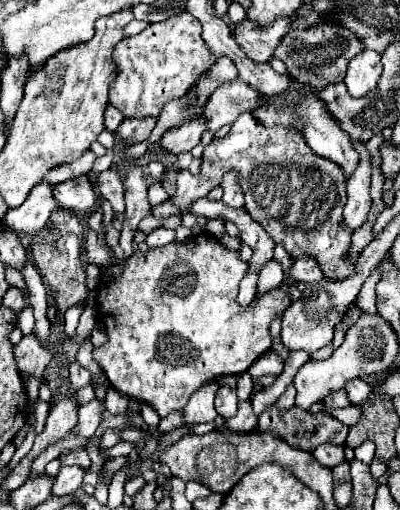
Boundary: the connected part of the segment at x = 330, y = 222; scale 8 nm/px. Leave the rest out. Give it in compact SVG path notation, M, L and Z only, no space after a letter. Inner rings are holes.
M250 111L242 113L230 127L226 137L214 137L210 145L204 147L202 155L202 173L194 177L192 173L180 171L176 193L170 197L170 201L180 209L180 213L188 213L190 205L206 197L210 189L220 185L222 173L226 169L238 169L238 179L246 197L246 211L252 215L254 221L258 221L266 233L274 239L274 243L282 243L286 251L298 259L298 257L314 257L324 273L326 279L340 281L346 277L352 277L356 273L356 259L350 257L350 245L352 245L352 233L342 225L342 211L346 203L346 181L342 167L336 165L330 159L324 159L316 155L304 141L304 137L294 129L284 127L266 127L256 117L252 117Z

